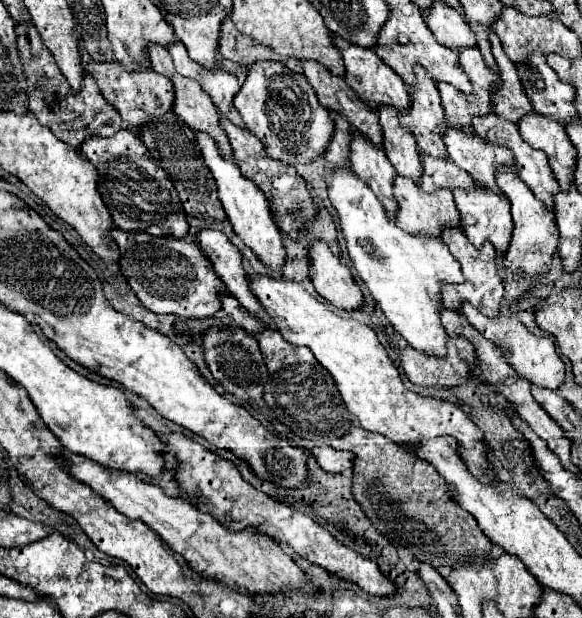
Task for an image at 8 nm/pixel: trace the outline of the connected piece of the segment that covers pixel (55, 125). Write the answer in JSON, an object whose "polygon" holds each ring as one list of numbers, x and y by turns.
{"polygon":[[32,23,16,25,16,35,18,35,20,57,22,57,20,61,28,81,30,111,38,117,38,121,42,121,44,127,48,127,54,135,58,135,60,141,70,145,74,151,78,151,82,141,88,137,112,137,116,131,120,131,122,119,118,119,118,113,114,111,114,107,110,107,110,103,102,99,102,93,98,91,98,85,94,83,94,79,90,79,90,75,84,79,82,91,72,93,52,53,42,43,36,27]]}

